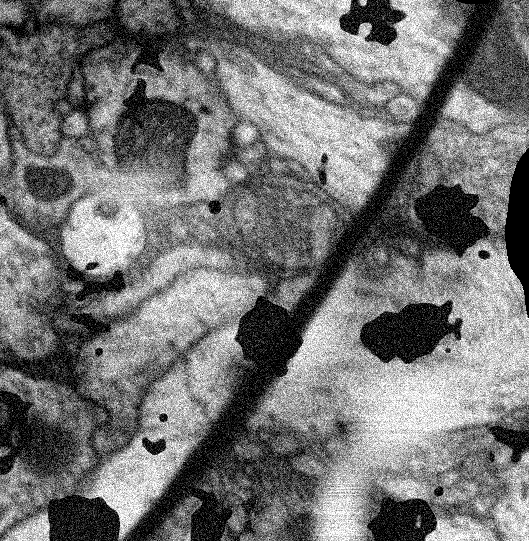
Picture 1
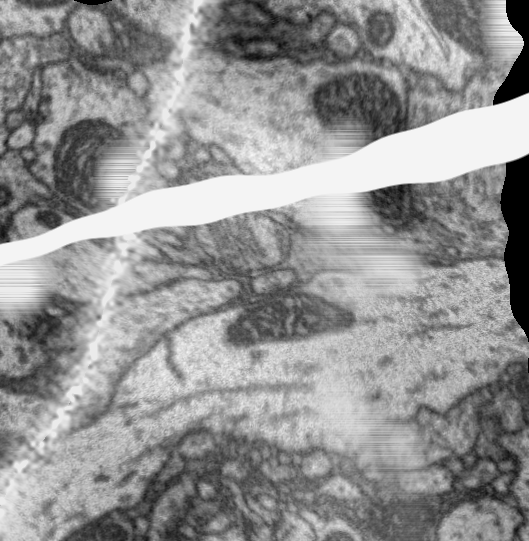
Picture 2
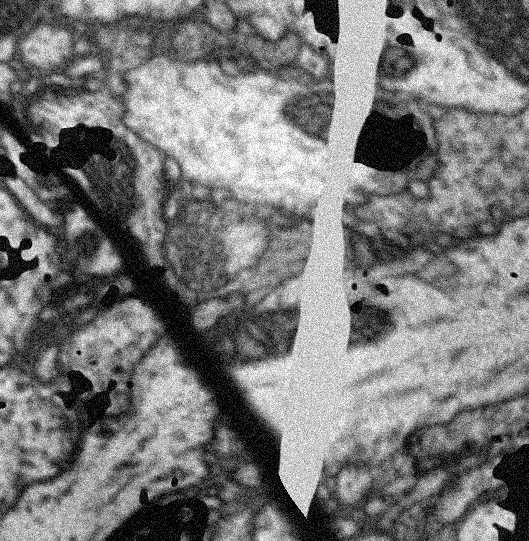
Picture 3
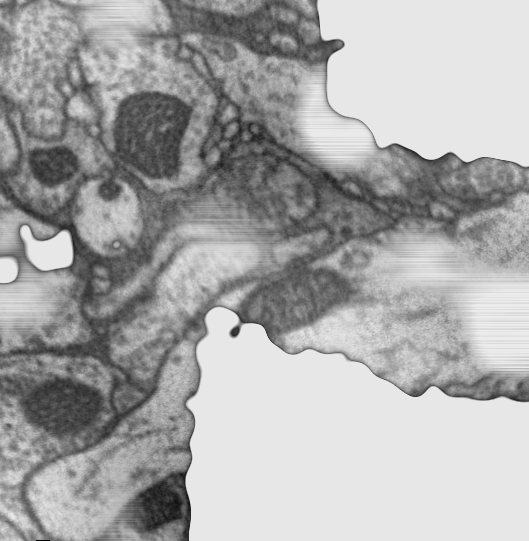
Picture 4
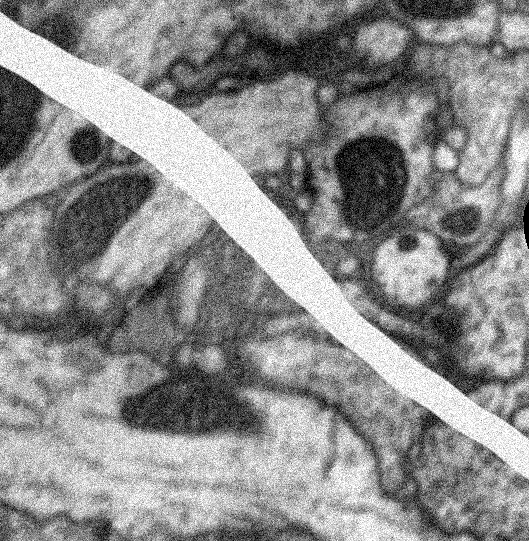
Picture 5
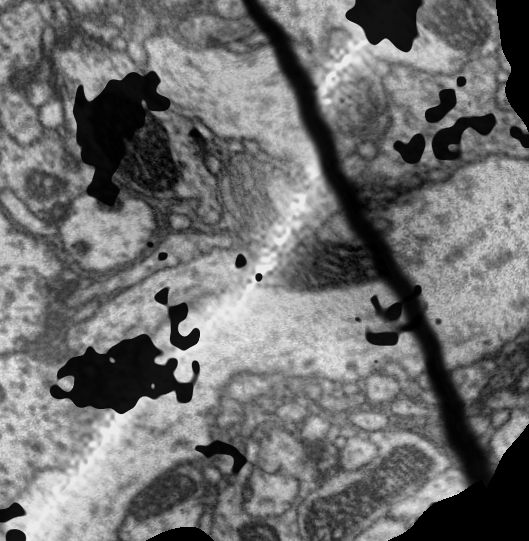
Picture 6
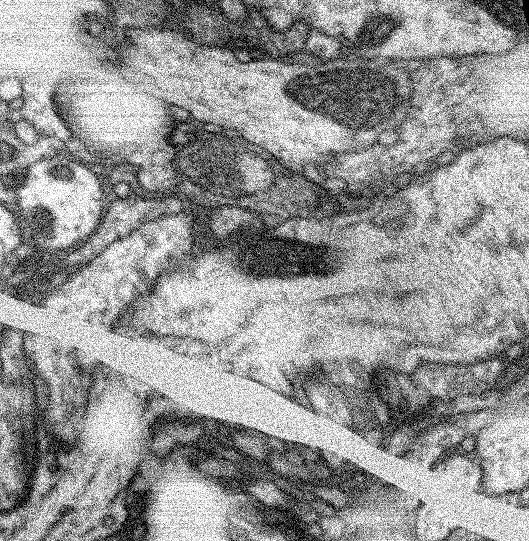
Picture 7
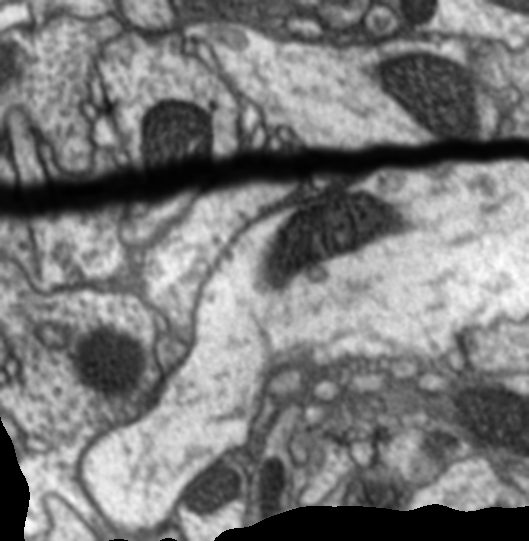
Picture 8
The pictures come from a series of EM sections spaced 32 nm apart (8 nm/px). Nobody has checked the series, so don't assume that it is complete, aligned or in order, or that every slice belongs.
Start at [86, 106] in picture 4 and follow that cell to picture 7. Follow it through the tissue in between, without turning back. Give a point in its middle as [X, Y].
[12, 88]

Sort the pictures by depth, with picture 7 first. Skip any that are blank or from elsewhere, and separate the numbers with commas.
7, 3, 6, 5, 2, 1, 8, 4

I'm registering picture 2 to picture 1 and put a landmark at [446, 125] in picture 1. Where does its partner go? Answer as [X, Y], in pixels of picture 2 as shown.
[425, 83]

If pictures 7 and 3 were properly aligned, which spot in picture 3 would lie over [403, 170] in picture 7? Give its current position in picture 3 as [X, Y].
[442, 229]

